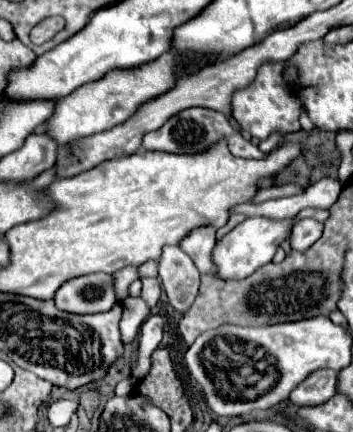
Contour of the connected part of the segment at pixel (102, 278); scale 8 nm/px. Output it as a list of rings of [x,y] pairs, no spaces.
[[[90,274],[64,282],[56,294],[54,302],[60,310],[72,314],[96,314],[108,312],[116,302],[112,276]]]

